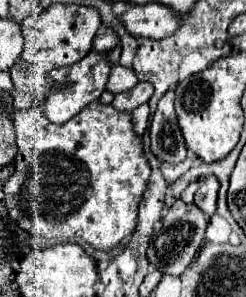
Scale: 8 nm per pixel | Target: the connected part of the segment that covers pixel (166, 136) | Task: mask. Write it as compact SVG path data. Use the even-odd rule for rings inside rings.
M168 91L160 103L150 123L150 151L158 161L182 163L186 159L184 137L180 135L176 113L174 113L174 93Z

